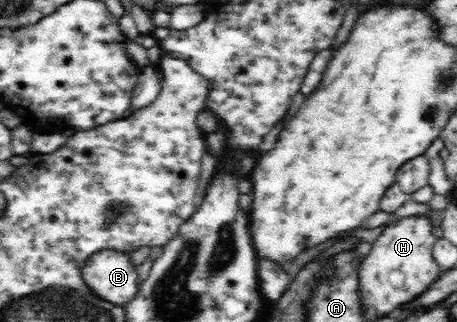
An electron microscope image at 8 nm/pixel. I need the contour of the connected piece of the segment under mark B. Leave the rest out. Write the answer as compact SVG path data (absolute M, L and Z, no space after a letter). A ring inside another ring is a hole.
M111 249L95 254L85 266L85 281L104 299L126 305L141 288L139 264L133 255Z

